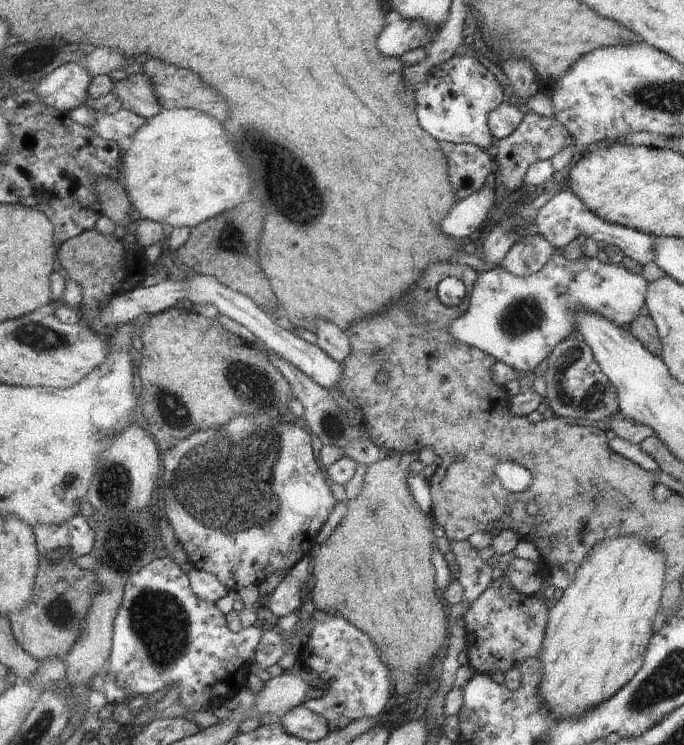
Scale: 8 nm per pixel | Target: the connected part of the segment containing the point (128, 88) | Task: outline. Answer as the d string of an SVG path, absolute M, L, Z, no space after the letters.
M137 73L116 82L114 92L125 109L139 113L146 119L156 117L163 109L152 78L147 73Z

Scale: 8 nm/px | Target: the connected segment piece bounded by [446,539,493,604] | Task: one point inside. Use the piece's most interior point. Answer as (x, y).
(475, 576)

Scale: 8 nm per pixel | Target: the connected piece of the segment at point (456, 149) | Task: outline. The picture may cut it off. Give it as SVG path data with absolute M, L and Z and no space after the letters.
M446 142L449 180L457 191L458 202L480 191L492 180L494 160L481 147L471 143Z

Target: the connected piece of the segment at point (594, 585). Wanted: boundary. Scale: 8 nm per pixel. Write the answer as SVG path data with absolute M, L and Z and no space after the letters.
M637 535L616 536L610 539L600 540L594 544L587 554L585 562L577 571L571 586L564 591L561 598L551 604L551 610L548 620L548 630L544 640L544 651L540 654L539 660L544 664L544 682L540 687L540 693L544 701L550 706L550 709L556 714L566 717L578 717L587 709L594 707L606 698L612 697L619 691L625 683L629 682L632 676L643 666L644 654L647 650L648 640L652 635L656 623L653 621L659 611L662 588L664 587L664 570L666 569L666 556L655 546Z

